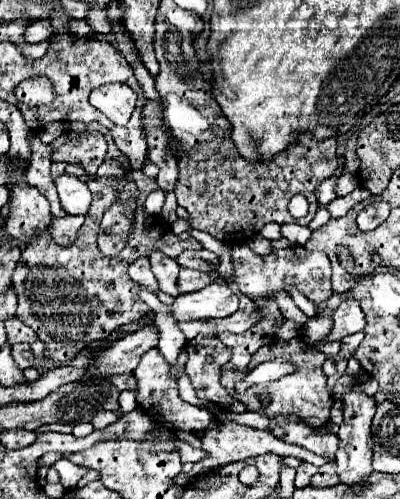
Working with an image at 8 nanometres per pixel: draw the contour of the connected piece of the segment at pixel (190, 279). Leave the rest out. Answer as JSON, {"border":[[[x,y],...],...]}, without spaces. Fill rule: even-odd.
{"border":[[[182,268],[180,270],[180,278],[178,278],[178,288],[182,292],[196,292],[196,290],[202,290],[204,286],[208,286],[212,282],[214,282],[212,274],[204,274],[200,270]]]}

